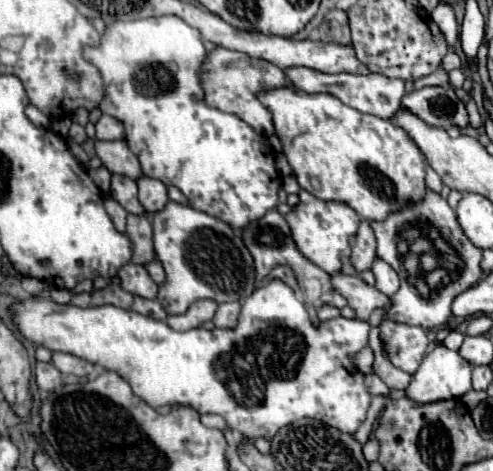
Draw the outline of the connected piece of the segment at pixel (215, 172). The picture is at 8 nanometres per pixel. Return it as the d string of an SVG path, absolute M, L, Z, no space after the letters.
M174 16L112 22L106 26L96 48L86 46L82 50L82 56L100 70L104 80L100 110L102 114L110 114L122 122L126 134L124 140L138 156L142 174L160 180L166 186L176 186L188 198L192 208L202 210L238 230L278 206L278 188L282 182L280 174L276 172L274 152L266 140L238 116L204 104L198 70L206 54L208 50L198 30Z

